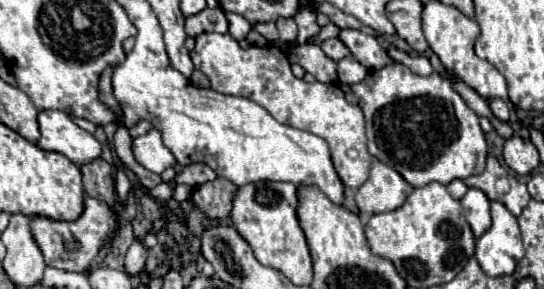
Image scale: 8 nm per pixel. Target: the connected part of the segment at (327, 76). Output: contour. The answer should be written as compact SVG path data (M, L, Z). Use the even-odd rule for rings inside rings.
M303 44L291 48L287 52L287 58L291 64L303 66L309 74L313 74L319 82L337 84L337 64L325 56L325 52L317 44Z

